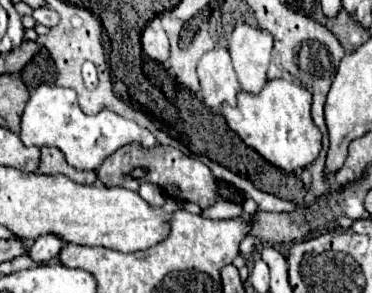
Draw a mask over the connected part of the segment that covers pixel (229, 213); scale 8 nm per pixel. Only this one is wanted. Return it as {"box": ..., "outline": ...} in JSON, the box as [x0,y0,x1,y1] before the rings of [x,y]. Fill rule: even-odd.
{"box":[202,198,244,220],"outline":[[[220,198],[220,200],[216,202],[216,206],[210,206],[208,210],[202,210],[202,214],[204,214],[206,218],[220,220],[220,218],[238,218],[238,216],[244,214],[244,210],[242,210],[240,204]]]}

